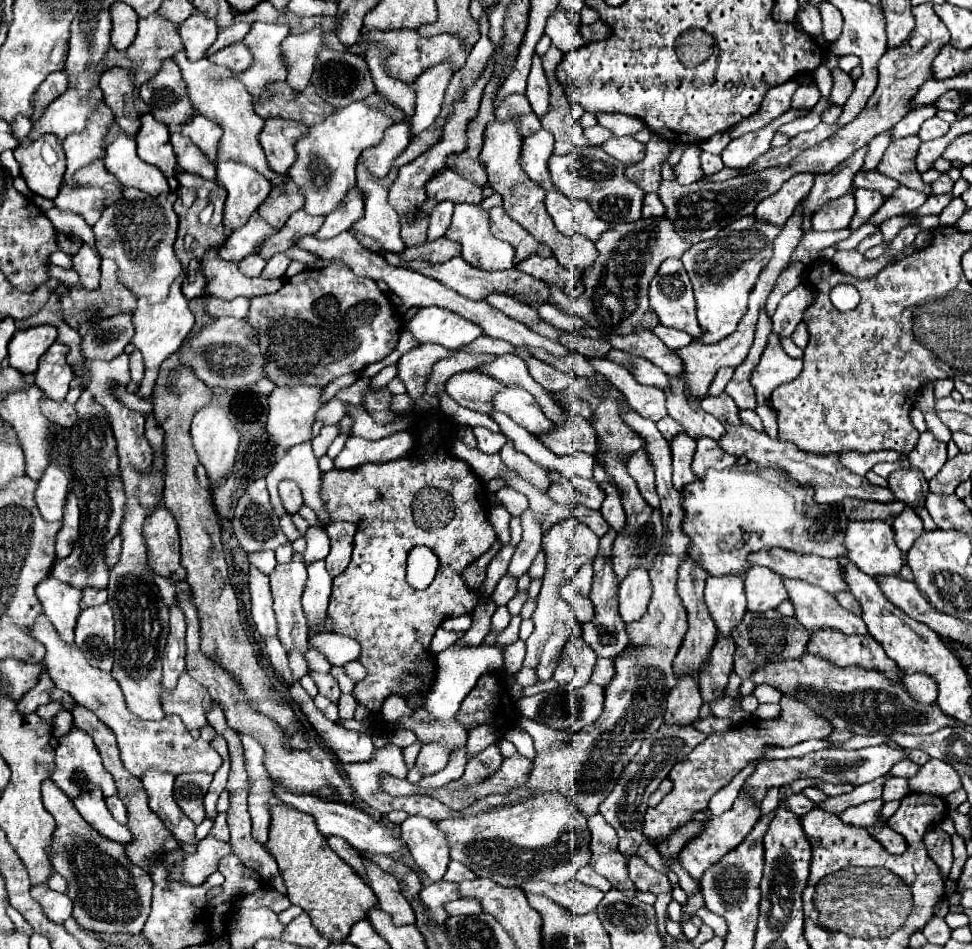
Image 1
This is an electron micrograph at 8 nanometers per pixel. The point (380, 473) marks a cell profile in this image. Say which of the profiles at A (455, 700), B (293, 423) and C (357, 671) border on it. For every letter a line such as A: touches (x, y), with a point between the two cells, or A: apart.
A: touches (435, 677)
B: apart
C: touches (363, 668)

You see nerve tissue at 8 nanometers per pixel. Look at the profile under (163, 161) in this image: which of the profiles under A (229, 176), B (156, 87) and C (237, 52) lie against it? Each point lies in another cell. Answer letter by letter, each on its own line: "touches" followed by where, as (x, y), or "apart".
A: apart
B: touches (158, 120)
C: apart

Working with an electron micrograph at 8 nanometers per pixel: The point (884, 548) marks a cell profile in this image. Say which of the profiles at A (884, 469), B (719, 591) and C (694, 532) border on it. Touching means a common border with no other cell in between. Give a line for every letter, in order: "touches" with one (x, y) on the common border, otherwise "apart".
A: apart
B: apart
C: touches (842, 538)

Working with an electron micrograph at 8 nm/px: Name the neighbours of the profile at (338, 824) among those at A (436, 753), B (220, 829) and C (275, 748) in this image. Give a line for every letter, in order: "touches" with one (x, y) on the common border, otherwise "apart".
A: apart
B: apart
C: touches (299, 792)

